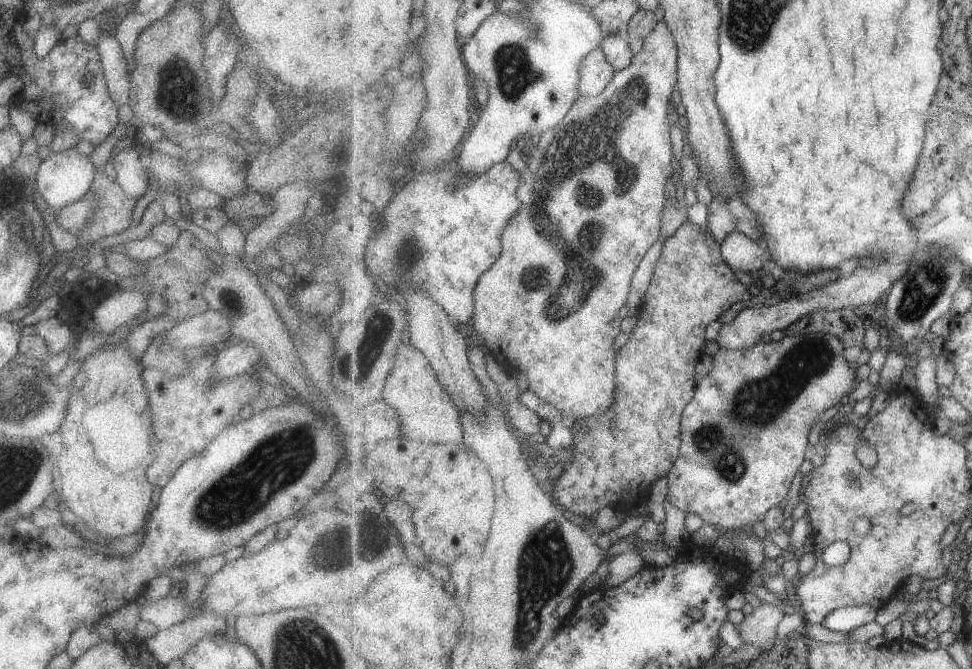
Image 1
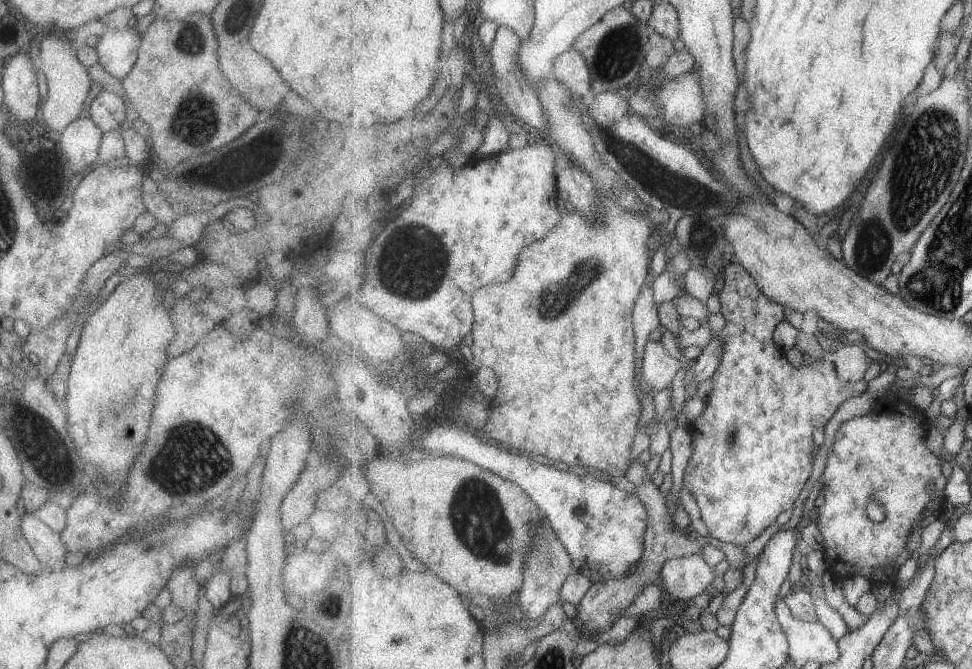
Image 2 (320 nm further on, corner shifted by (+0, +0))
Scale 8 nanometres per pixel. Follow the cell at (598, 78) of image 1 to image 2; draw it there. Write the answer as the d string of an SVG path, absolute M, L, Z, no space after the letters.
M571 48L555 58L553 76L577 96L589 97L592 74L585 57L578 50Z

